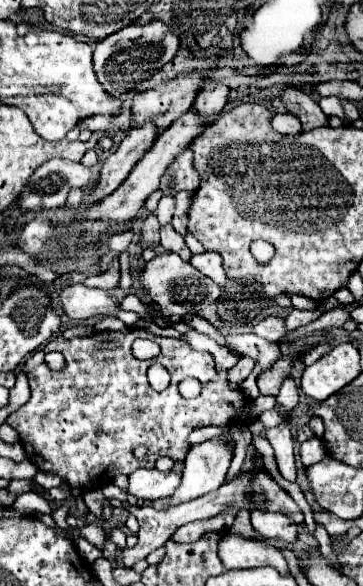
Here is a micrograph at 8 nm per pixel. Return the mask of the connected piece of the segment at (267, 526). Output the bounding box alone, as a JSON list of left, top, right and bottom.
[251,511,297,545]

